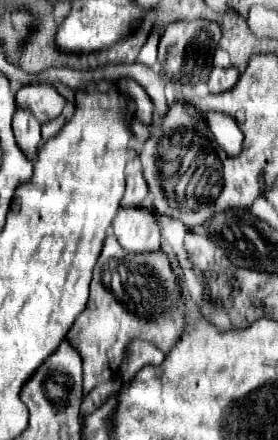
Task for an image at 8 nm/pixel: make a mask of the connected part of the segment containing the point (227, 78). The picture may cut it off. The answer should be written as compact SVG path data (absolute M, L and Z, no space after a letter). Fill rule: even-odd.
M214 67L208 79L210 93L224 93L228 91L240 77L240 71L236 67Z

